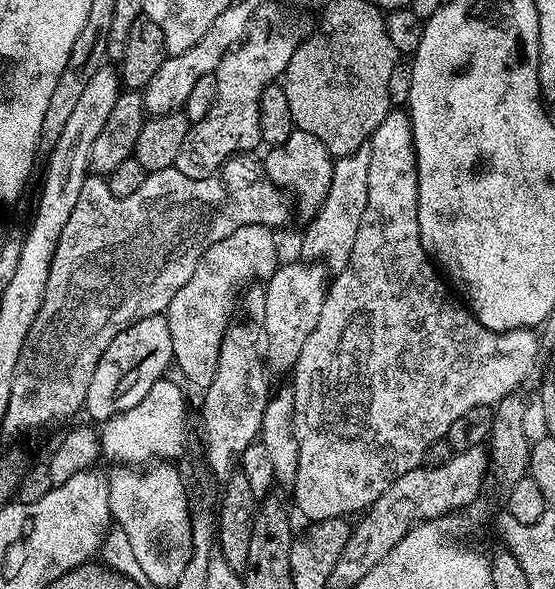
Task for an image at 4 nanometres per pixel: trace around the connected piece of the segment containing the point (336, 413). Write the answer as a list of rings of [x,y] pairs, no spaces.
[[[390,110],[387,118],[379,122],[379,126],[369,137],[367,151],[369,153],[367,206],[363,210],[363,222],[359,222],[359,234],[355,238],[351,258],[345,269],[332,277],[325,293],[323,314],[319,314],[319,322],[315,325],[315,330],[311,330],[311,338],[303,342],[303,354],[299,354],[296,366],[291,369],[291,376],[297,379],[295,434],[299,442],[299,468],[291,480],[291,486],[293,486],[293,500],[309,522],[349,518],[352,517],[352,512],[364,513],[365,509],[370,508],[379,498],[379,494],[387,490],[391,482],[395,482],[395,478],[403,478],[407,470],[422,467],[423,454],[426,453],[427,446],[446,439],[451,430],[451,422],[456,422],[462,414],[467,414],[467,410],[475,410],[475,406],[495,406],[504,396],[514,395],[518,391],[517,387],[528,378],[529,371],[537,360],[538,333],[534,329],[516,328],[510,332],[487,330],[487,326],[480,324],[476,316],[452,291],[449,293],[445,289],[446,281],[439,275],[431,257],[425,253],[419,234],[417,159],[413,154],[413,131],[408,115],[401,110]]]

